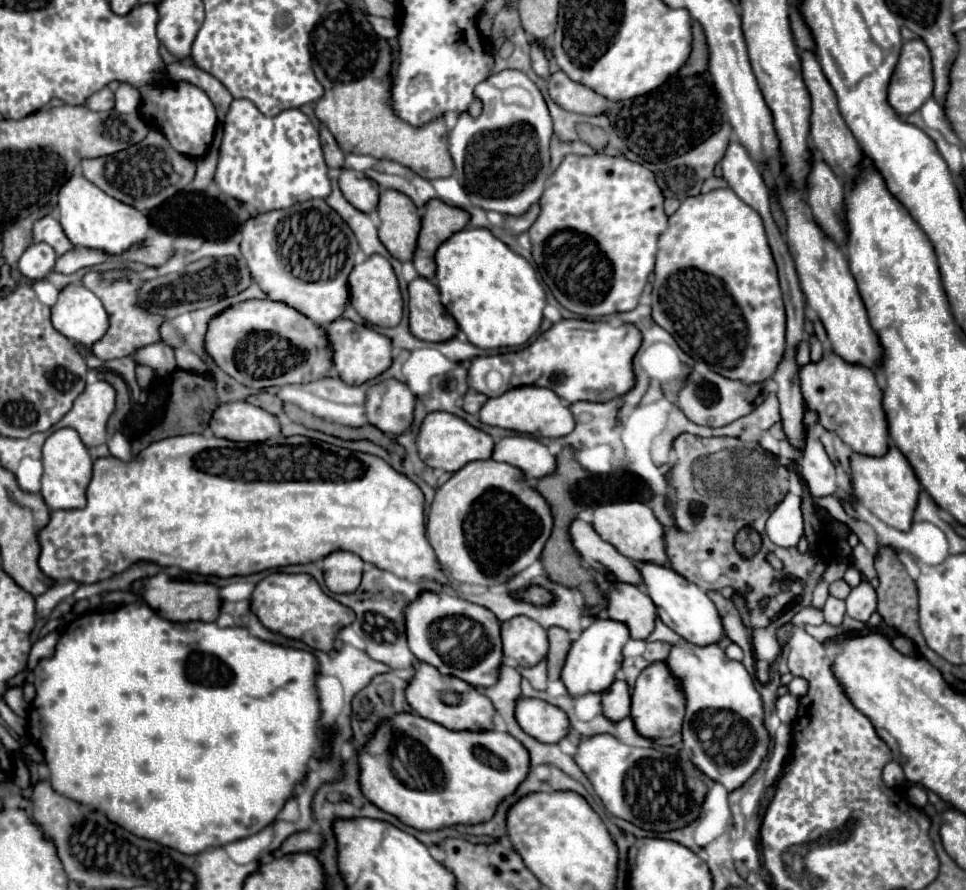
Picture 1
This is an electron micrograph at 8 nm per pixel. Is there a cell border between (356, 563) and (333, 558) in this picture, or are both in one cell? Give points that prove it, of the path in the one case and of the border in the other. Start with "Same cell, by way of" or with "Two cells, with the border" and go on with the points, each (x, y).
Same cell, by way of (345, 563)

